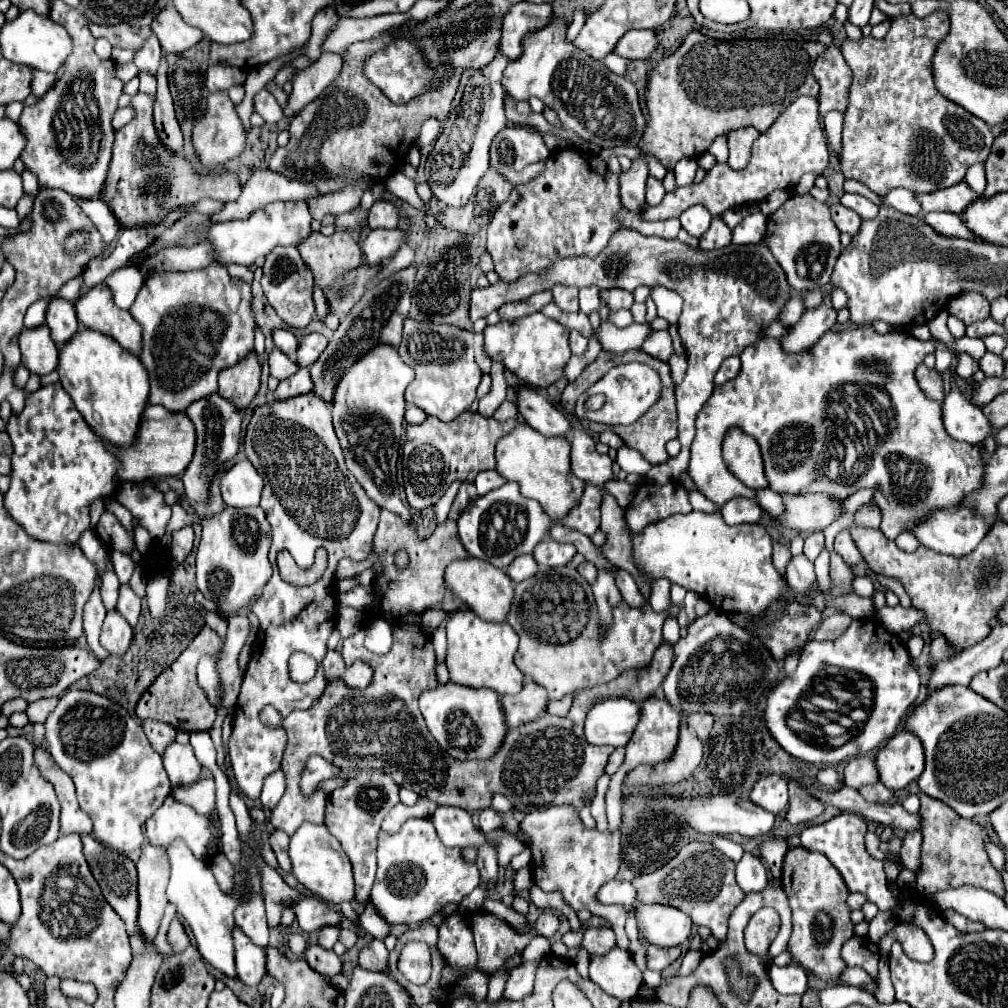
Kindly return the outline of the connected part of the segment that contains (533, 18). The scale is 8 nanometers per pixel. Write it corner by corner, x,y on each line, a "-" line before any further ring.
521,1
513,5
503,19
503,37
499,43
499,51
503,51
511,59
517,59
523,51
521,45
523,37
527,33
539,31
551,19
553,19
553,7
549,3
531,5
527,1

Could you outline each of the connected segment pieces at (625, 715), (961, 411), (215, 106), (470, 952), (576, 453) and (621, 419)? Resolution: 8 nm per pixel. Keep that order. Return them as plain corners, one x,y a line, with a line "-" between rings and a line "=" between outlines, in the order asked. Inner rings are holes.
619,697
597,703
585,721
585,737
593,745
625,747
641,717
641,705
=
957,387
943,401
943,421
947,433
963,443
969,445
983,445
989,435
995,435
989,419
983,411
971,403
967,395
963,395
=
211,93
209,95
207,113
193,129
193,145
195,145
195,151
201,159
201,163
207,167
221,165
221,163
237,157
245,149
245,131
243,131
243,125
239,121
227,93
=
461,913
451,915
439,925
439,951
447,963
465,975
475,969
475,943
=
585,430
571,433
571,469
579,479
595,487
603,487
613,479
609,455
597,453
593,437
=
627,363
627,365
619,365
619,367
613,367
603,379
599,379
595,385
591,385
581,397
579,401
575,403
575,415
579,419
587,419
587,421
597,421
597,423
605,423
605,425
631,425
637,417
641,417
661,394
661,379
657,371
653,371
651,367
647,365
641,365
641,363
-
595,393
603,393
607,397
605,405
599,409
599,411
587,411
583,407
585,399
595,395

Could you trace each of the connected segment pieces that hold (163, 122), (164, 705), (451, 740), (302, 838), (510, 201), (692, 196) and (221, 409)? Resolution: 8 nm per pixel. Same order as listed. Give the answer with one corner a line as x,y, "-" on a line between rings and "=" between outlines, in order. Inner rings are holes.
161,57
159,69
155,73
157,77
157,95
155,95
155,127
157,133
167,149
173,153
181,151
183,147
183,133
179,129
179,123
175,119
175,109
173,109
173,99
169,93
167,85
167,61
=
205,625
201,629
201,633
191,641
191,645
177,657
177,661
167,667
153,683
151,687
141,695
141,699
137,701
135,713
139,719
159,719
169,723
171,727
175,727
177,731
209,731
213,721
215,721
215,709
213,705
207,701
203,689
197,685
197,675
195,675
195,667
201,655
205,653
217,653
221,647
221,637
209,627
=
449,681
447,685
427,689
419,697
419,709
429,733
435,737
441,749
459,761
493,757
499,751
499,745
503,745
503,737
507,733
505,713
503,705
499,705
499,695
495,695
491,689
471,689
=
301,823
301,827
291,837
289,857
293,863
293,875
299,883
303,883
313,895
321,897
327,903
341,903
341,901
353,901
355,895
355,883
353,883
353,871
347,855
341,851
339,841
327,831
325,825
313,825
313,823
=
557,149
549,155
547,159
547,167
543,169
543,173
539,173
539,177
535,177
535,181
527,181
527,185
515,185
507,197
507,201
503,201
503,205
499,205
499,209
493,213
493,219
487,227
487,253
493,257
495,263
495,271
499,273
501,281
515,281
517,277
525,275
525,273
537,273
537,271
545,271
553,261
561,259
561,257
575,257
575,255
589,255
595,257
599,255
607,241
611,239
611,235
615,235
615,229
621,229
623,223
619,221
619,211
621,211
621,201
619,201
619,177
615,173
611,173
607,169
607,165
603,163
603,159
599,155
589,155
581,149
=
799,97
791,107
753,143
751,161
745,169
733,171
727,163
715,165
701,183
677,187
675,191
667,193
659,205
643,205
643,221
663,221
671,217
679,217
685,209
693,205
705,205
713,217
719,217
723,211
745,205
745,203
759,203
775,189
789,189
795,187
803,173
817,173
821,175
829,163
827,139
825,129
819,121
819,103
815,97
=
213,393
211,397
193,401
185,413
195,425
197,449
195,449
191,465
185,469
181,479
185,483
187,501
195,505
197,501
207,501
207,487
209,487
211,477
223,467
225,461
231,461
237,455
239,435
241,435
241,411
235,409
235,405
231,405
231,401
227,401
219,393

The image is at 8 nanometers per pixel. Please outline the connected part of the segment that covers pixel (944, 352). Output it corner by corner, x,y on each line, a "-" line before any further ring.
936,340
936,350
935,350
935,369
940,373
943,374
950,365
951,359
953,354
947,349
945,343

